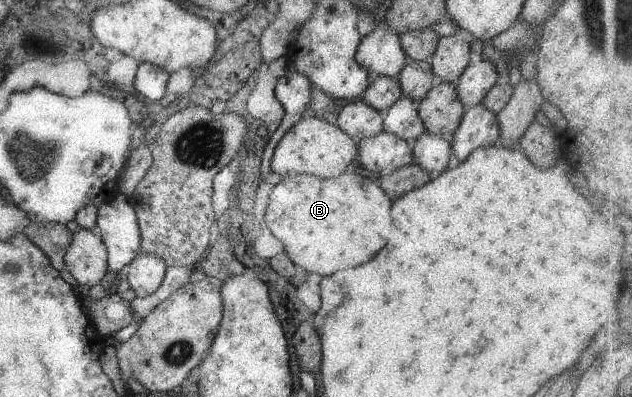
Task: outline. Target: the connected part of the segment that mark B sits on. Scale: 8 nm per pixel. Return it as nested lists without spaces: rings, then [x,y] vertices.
[[[342,173],[335,177],[315,177],[295,174],[280,179],[269,194],[265,211],[257,218],[283,244],[283,251],[294,266],[300,266],[307,274],[332,274],[342,268],[364,264],[386,244],[386,234],[392,228],[390,220],[391,198],[380,190],[374,177],[355,173]]]

